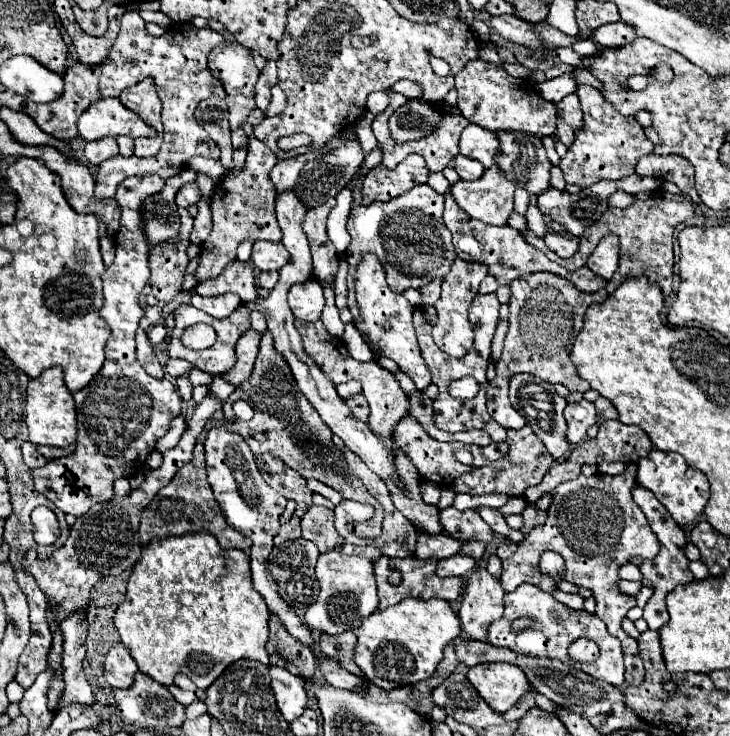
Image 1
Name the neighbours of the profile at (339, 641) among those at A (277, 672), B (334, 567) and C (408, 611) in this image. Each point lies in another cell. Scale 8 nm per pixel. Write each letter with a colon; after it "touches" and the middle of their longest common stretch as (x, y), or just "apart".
A: apart
B: touches (338, 633)
C: touches (354, 651)

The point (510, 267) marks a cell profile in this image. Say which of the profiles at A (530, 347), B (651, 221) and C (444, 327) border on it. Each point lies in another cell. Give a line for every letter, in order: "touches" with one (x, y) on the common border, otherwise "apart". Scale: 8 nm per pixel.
A: touches (521, 277)
B: touches (546, 255)
C: touches (475, 261)

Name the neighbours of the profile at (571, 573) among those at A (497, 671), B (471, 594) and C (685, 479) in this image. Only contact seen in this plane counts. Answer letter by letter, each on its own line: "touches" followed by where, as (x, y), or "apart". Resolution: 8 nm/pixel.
A: apart
B: touches (502, 585)
C: touches (635, 474)

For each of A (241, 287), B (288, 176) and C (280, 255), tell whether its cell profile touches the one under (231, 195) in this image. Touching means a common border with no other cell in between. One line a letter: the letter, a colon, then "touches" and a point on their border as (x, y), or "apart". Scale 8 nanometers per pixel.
A: touches (219, 274)
B: touches (271, 180)
C: touches (268, 240)

